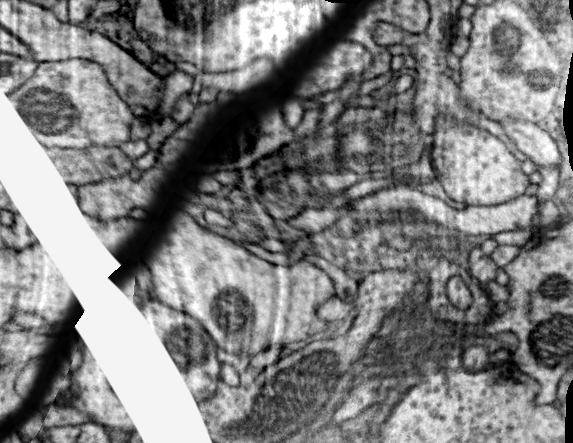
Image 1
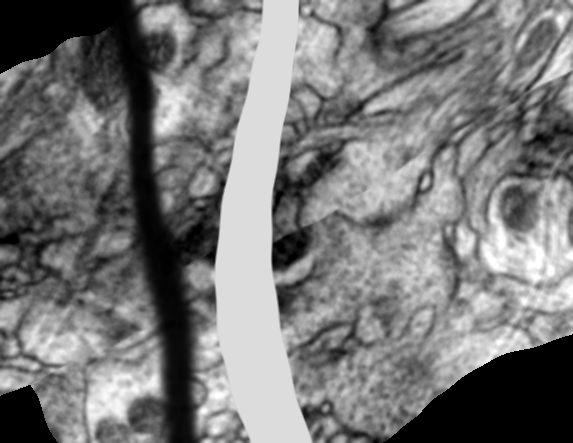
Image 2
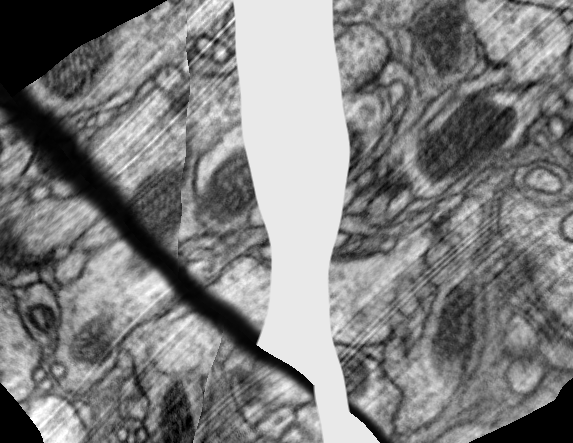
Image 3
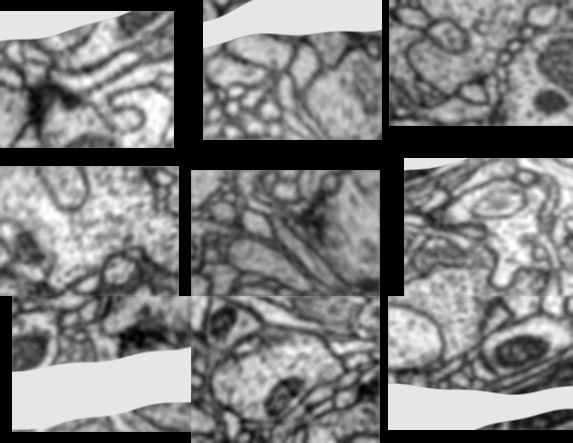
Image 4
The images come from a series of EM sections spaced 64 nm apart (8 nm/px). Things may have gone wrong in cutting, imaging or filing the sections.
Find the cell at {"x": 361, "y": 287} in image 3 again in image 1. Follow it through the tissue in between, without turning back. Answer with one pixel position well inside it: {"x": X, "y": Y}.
{"x": 242, "y": 299}

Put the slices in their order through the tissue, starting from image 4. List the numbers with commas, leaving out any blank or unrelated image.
4, 2, 1, 3

